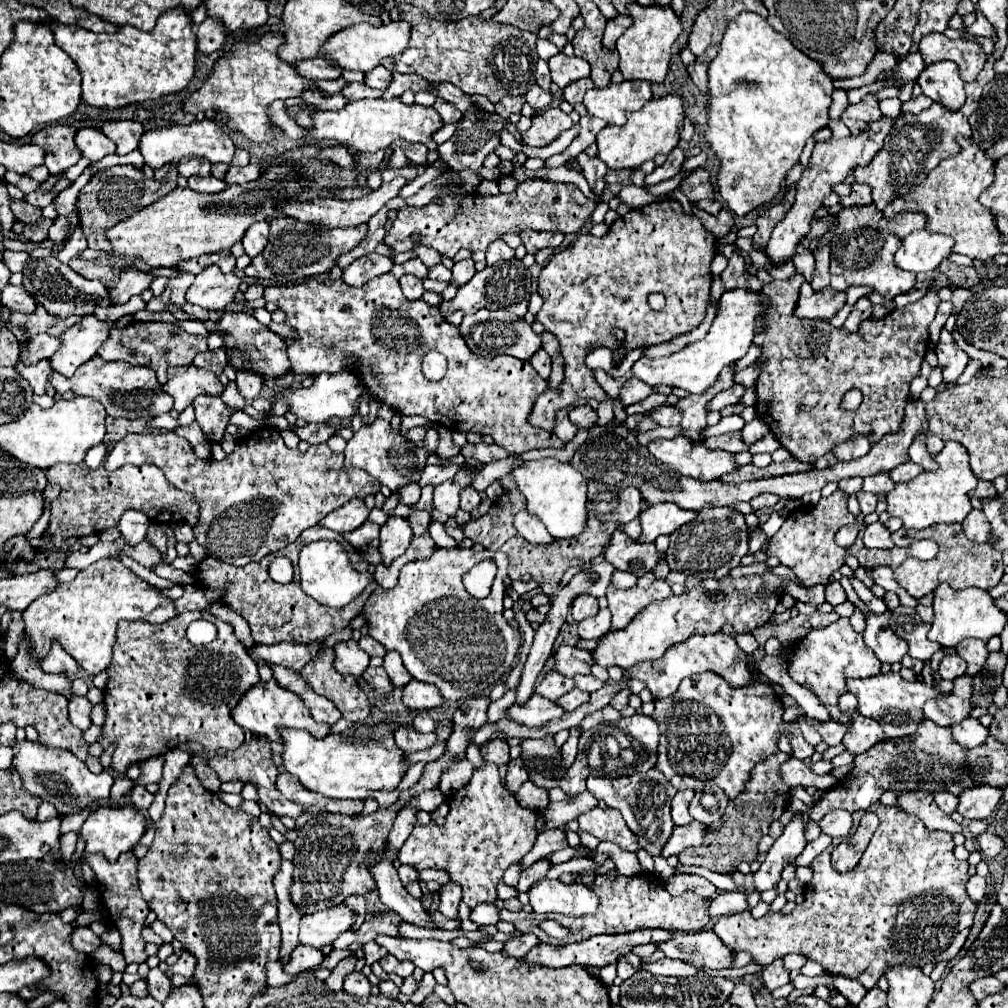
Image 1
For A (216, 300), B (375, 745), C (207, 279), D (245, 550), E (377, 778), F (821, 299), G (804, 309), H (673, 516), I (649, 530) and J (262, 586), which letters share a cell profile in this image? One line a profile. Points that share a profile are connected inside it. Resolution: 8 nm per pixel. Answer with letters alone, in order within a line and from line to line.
A C
B E
D
F G
H I
J

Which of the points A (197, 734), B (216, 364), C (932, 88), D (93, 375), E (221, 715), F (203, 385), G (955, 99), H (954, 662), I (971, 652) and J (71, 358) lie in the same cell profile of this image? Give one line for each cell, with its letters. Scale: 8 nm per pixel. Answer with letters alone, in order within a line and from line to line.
A E
B
C G
D
F
H
I
J

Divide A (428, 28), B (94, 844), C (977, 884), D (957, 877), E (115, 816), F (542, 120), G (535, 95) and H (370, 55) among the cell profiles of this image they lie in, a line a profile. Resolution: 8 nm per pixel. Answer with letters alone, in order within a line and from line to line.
A
B E
C
D
F
G
H

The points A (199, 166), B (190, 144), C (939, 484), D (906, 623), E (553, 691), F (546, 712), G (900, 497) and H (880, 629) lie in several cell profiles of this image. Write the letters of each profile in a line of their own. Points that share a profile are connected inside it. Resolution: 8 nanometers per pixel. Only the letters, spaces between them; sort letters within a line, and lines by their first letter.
A
B
C G
D
E
F
H

